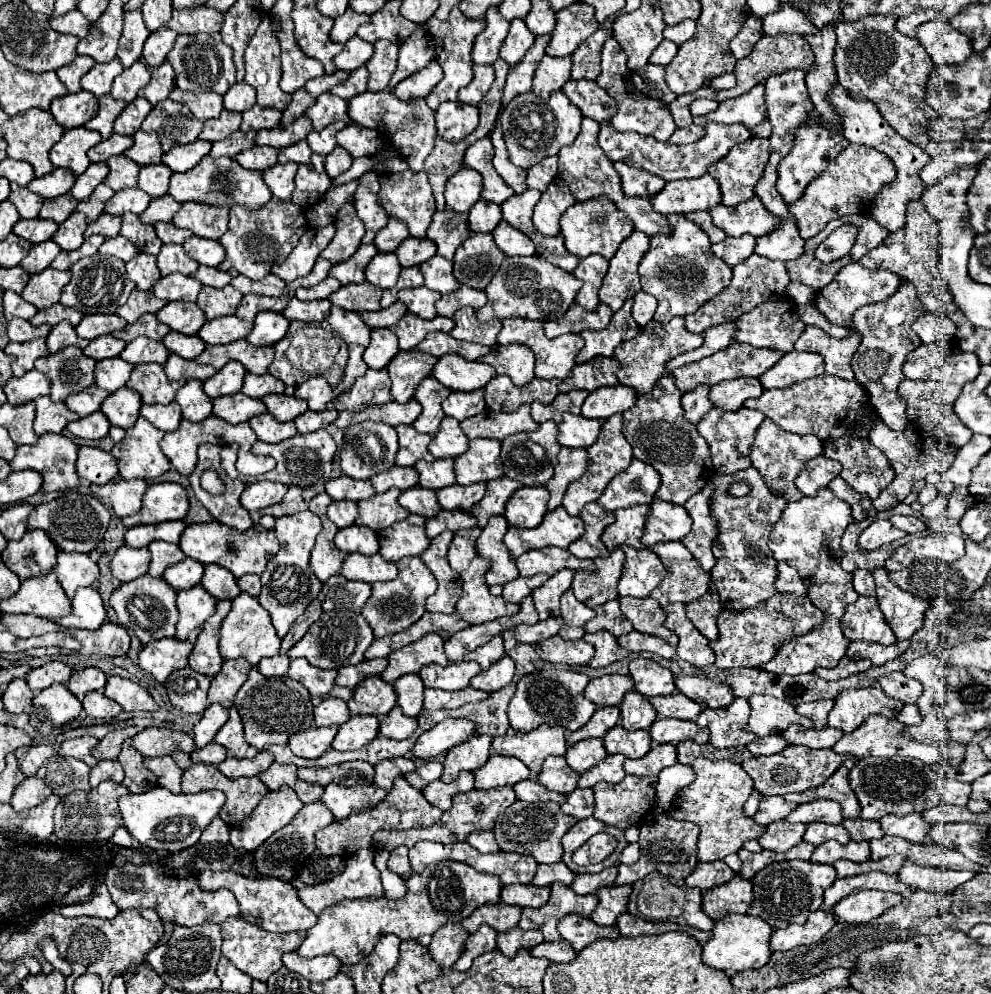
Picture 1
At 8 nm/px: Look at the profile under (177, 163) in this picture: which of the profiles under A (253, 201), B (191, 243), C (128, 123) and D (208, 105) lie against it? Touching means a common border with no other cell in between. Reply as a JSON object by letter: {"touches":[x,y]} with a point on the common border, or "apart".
{"A":{"touches":[191,167]},"B":"apart","C":"apart","D":"apart"}

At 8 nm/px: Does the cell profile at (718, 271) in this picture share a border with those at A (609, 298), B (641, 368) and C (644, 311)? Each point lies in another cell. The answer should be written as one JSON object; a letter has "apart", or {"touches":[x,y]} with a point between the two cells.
{"A":{"touches":[640,262]},"B":{"touches":[668,320]},"C":{"touches":[654,297]}}

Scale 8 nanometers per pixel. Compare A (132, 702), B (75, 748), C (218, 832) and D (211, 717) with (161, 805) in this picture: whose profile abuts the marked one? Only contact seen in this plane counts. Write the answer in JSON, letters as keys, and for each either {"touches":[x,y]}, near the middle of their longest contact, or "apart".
{"A":"apart","B":"apart","C":{"touches":[205,827]},"D":"apart"}

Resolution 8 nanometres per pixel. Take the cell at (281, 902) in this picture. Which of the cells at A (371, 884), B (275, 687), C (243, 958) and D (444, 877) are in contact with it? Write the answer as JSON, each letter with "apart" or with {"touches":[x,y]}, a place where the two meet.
{"A":{"touches":[303,903]},"B":"apart","C":{"touches":[267,929]},"D":{"touches":[314,924]}}

